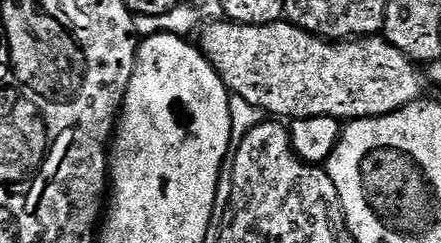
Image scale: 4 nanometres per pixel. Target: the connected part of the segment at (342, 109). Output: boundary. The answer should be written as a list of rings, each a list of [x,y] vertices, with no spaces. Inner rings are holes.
[[[286,21],[270,23],[264,27],[222,22],[211,23],[204,29],[201,50],[217,69],[231,95],[243,97],[268,116],[282,117],[287,121],[322,115],[340,121],[376,119],[382,115],[391,115],[424,98],[424,72],[408,55],[401,53],[401,49],[382,37],[363,37],[358,41],[328,41]]]

